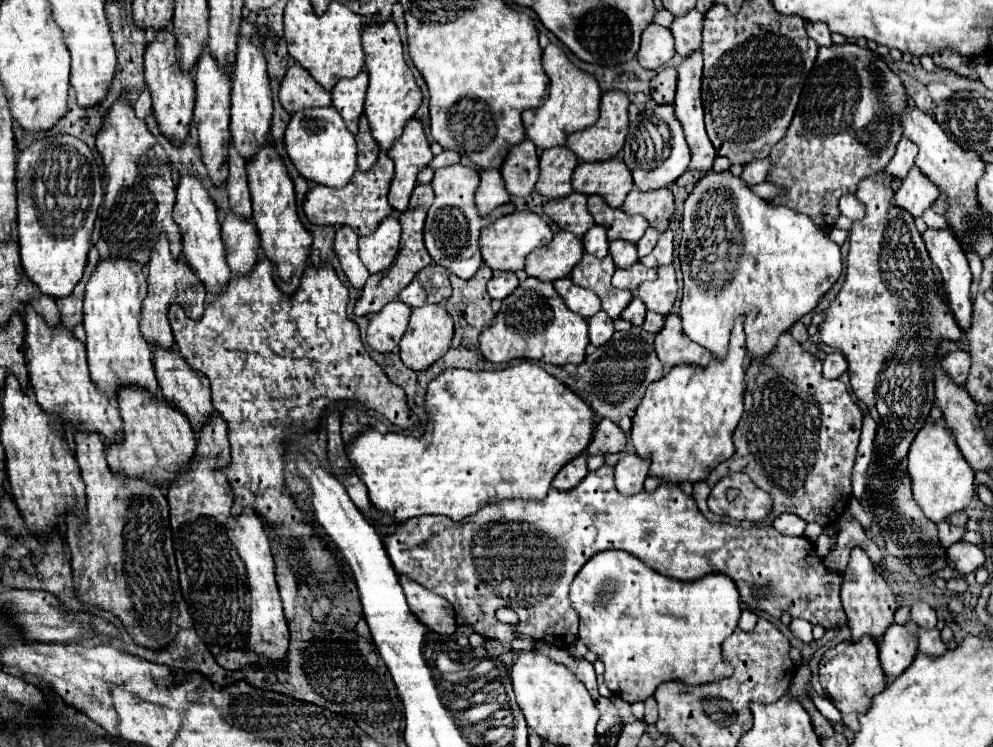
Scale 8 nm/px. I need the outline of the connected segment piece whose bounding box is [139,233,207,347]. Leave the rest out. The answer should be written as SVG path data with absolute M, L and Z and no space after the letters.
M165 233L159 235L157 243L153 245L151 251L151 259L149 259L149 291L147 297L143 299L143 307L141 307L141 333L147 337L147 343L157 343L161 347L173 347L173 335L171 335L171 327L167 321L167 307L177 301L191 319L197 319L203 313L205 307L205 299L207 299L207 289L205 285L199 281L199 277L193 273L193 269L187 265L185 259L177 259L173 257L171 249L169 249L169 239Z

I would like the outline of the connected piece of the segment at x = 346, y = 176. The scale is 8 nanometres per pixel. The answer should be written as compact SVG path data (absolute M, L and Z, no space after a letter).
M333 105L311 107L311 109L301 109L293 113L285 131L285 147L295 169L305 179L321 183L321 185L335 187L335 189L343 187L357 171L355 137L349 133L341 115L337 113Z

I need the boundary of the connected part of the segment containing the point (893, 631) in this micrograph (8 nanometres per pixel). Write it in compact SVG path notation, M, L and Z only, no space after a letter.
M893 623L879 639L879 661L887 679L899 677L915 659L917 641L913 641L909 633L917 633L917 627L901 627Z

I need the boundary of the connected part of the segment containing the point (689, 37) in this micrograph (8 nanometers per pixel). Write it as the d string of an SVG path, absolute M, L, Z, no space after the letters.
M691 9L683 15L675 15L671 23L671 33L675 37L675 49L681 57L693 53L693 49L701 47L701 29L703 15L697 9Z

